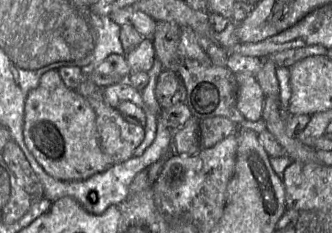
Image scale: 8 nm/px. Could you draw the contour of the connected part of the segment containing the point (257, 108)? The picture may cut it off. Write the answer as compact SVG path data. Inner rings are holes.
M238 72L235 74L235 79L238 111L248 121L260 120L265 96L256 77L246 72Z

